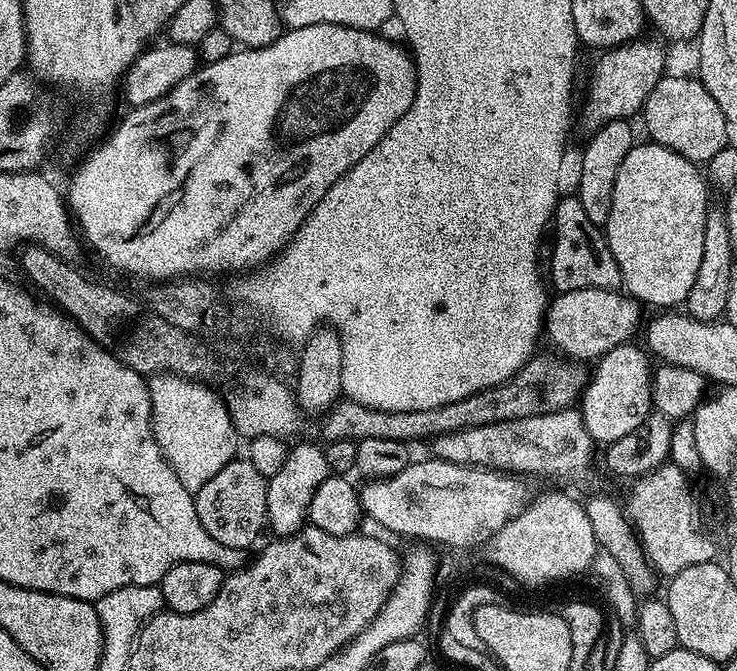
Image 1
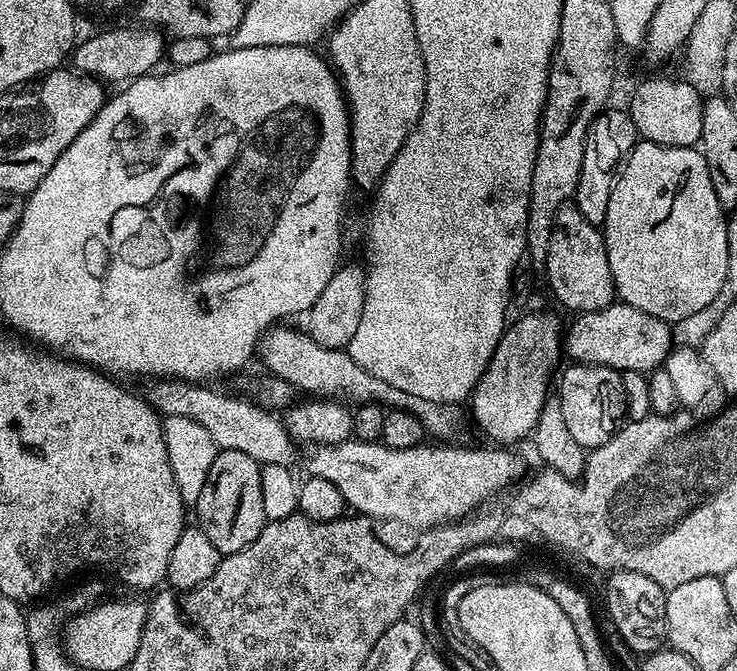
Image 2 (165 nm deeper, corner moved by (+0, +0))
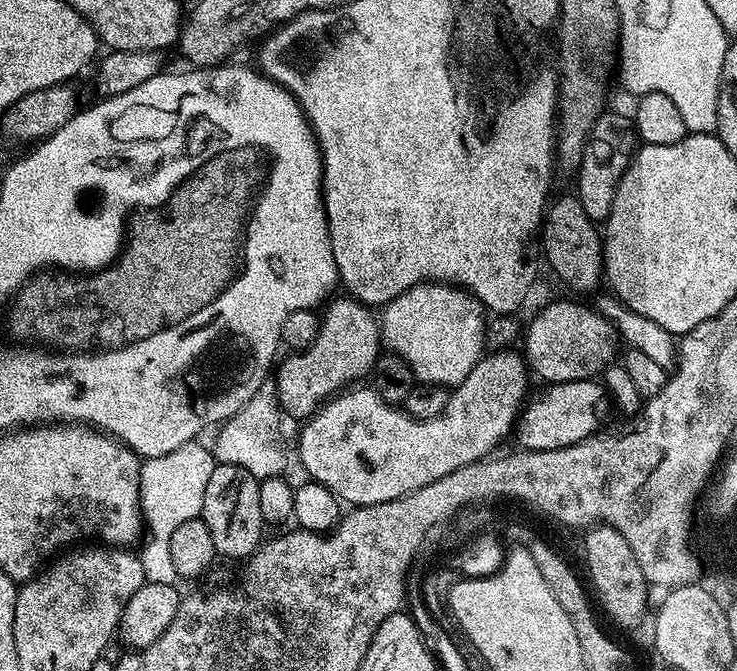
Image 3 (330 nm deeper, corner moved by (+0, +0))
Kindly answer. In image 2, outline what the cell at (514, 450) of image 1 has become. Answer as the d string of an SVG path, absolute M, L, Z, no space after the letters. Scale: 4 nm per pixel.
M273 326L264 333L259 345L258 356L264 359L264 364L271 375L279 380L285 380L293 389L304 391L316 398L339 398L353 405L379 404L385 410L409 412L422 422L425 433L431 436L452 436L460 428L460 408L455 404L439 404L426 398L418 398L414 394L406 394L406 390L398 390L398 386L390 386L390 382L382 382L382 378L374 378L343 348L327 348L318 346L307 331L295 332L292 328Z

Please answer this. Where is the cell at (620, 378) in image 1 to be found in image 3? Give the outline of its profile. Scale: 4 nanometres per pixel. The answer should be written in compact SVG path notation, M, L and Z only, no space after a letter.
M595 379L575 380L565 384L548 384L545 389L523 405L514 425L514 440L516 436L521 449L529 452L558 450L601 431L600 423L607 418L610 409L610 397L603 383Z

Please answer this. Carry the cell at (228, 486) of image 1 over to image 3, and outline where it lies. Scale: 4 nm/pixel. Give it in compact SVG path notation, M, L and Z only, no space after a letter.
M217 463L210 474L200 516L206 522L206 530L210 530L210 538L214 538L217 557L243 561L260 547L266 530L259 501L260 483L254 474L248 473L242 466Z

